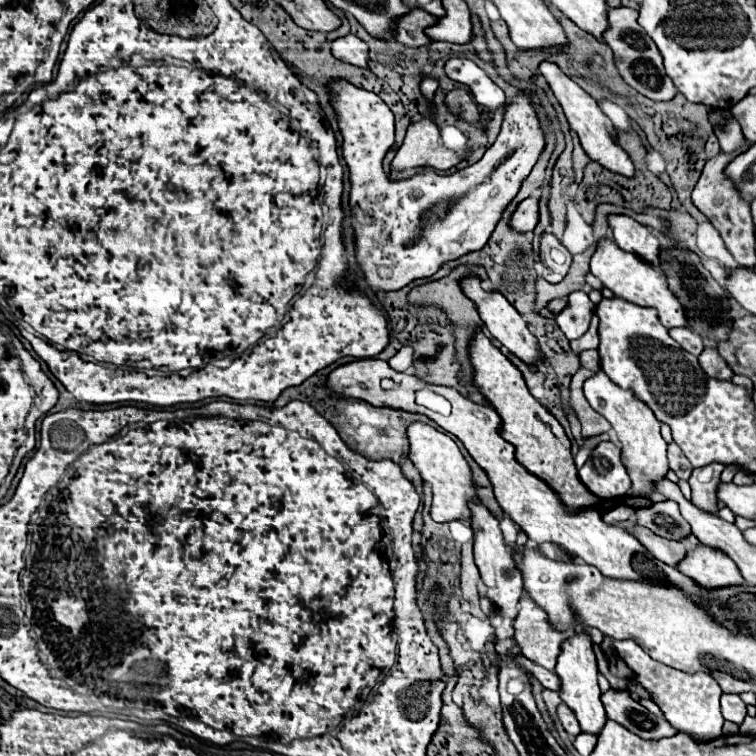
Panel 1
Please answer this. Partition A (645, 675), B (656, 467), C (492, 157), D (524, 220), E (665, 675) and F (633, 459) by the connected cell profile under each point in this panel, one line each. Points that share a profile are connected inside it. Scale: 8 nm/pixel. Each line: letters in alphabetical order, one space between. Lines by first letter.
A E
B F
C
D

